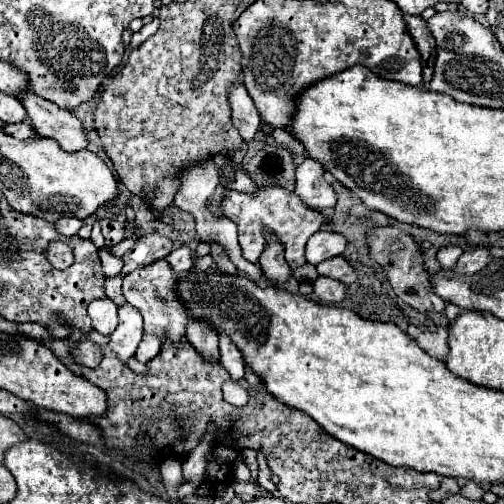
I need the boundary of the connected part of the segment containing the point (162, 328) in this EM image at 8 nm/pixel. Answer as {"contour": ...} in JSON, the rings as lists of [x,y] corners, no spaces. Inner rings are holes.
{"contour":[[[165,259],[153,265],[147,265],[145,269],[135,269],[135,273],[127,273],[123,279],[123,295],[127,303],[139,309],[145,321],[143,339],[135,353],[135,359],[141,363],[149,363],[153,357],[157,357],[157,353],[161,353],[167,341],[179,343],[181,339],[185,339],[185,325],[189,317],[185,309],[181,307],[181,301],[175,295],[175,287],[177,287],[175,273],[171,271],[171,265]]]}

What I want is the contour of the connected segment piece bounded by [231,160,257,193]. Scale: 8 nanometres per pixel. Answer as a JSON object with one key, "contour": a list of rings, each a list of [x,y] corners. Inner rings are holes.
{"contour":[[[233,160],[233,168],[235,169],[235,181],[231,183],[233,191],[245,191],[245,193],[255,193],[257,191],[257,183],[241,169],[241,167]]]}

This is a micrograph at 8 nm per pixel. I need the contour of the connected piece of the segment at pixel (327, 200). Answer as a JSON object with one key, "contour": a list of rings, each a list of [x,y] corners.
{"contour":[[[309,157],[297,167],[295,193],[301,197],[301,201],[305,201],[305,205],[309,205],[309,209],[317,211],[333,209],[337,203],[333,187],[323,179],[323,167]]]}

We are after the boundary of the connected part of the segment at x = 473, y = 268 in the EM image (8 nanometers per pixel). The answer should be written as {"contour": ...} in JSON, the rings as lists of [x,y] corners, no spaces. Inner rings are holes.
{"contour":[[[485,247],[467,249],[467,251],[459,257],[459,261],[457,261],[457,265],[453,267],[453,271],[455,271],[455,273],[463,273],[463,275],[473,275],[473,273],[479,273],[481,269],[485,269],[491,261],[493,261],[493,257],[491,257],[489,249],[485,249]]]}

